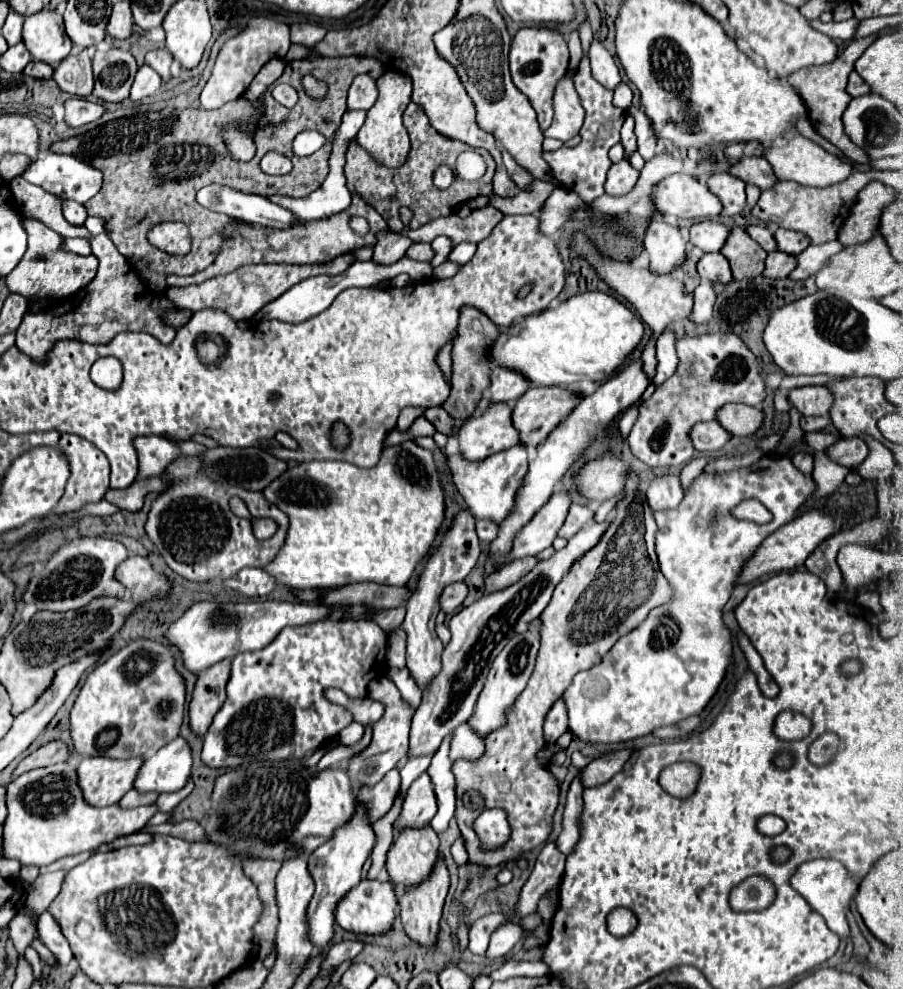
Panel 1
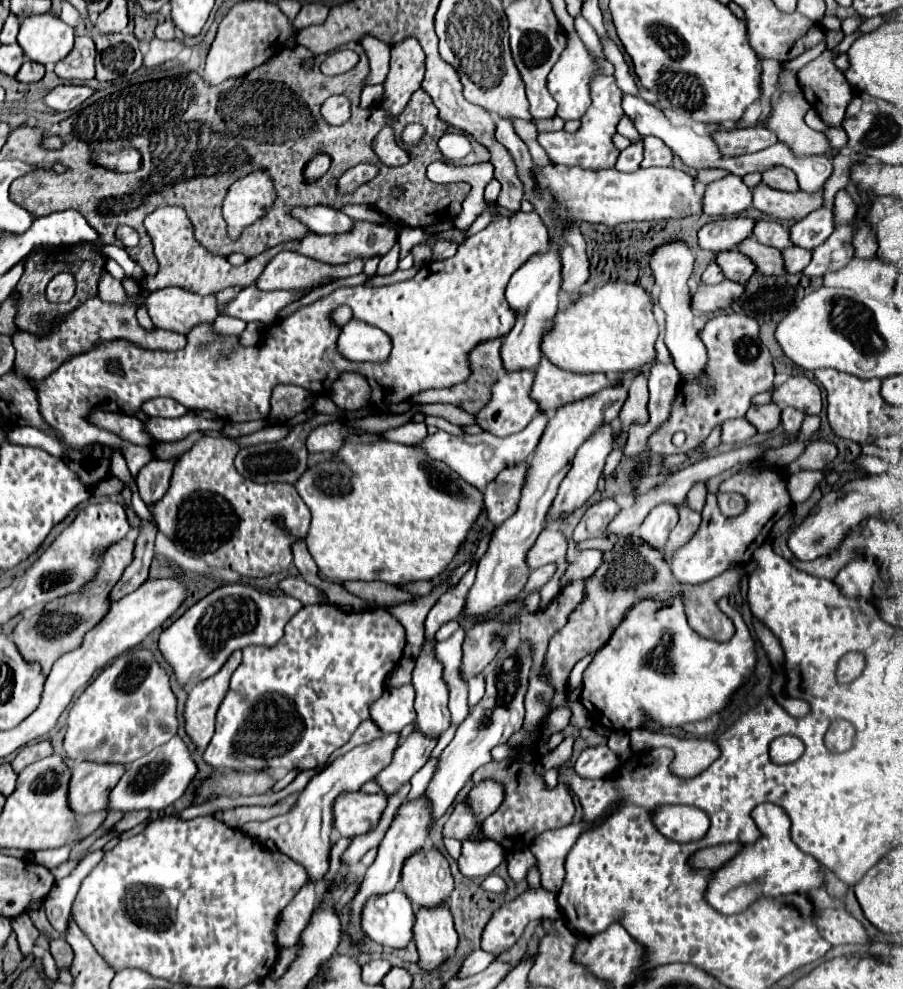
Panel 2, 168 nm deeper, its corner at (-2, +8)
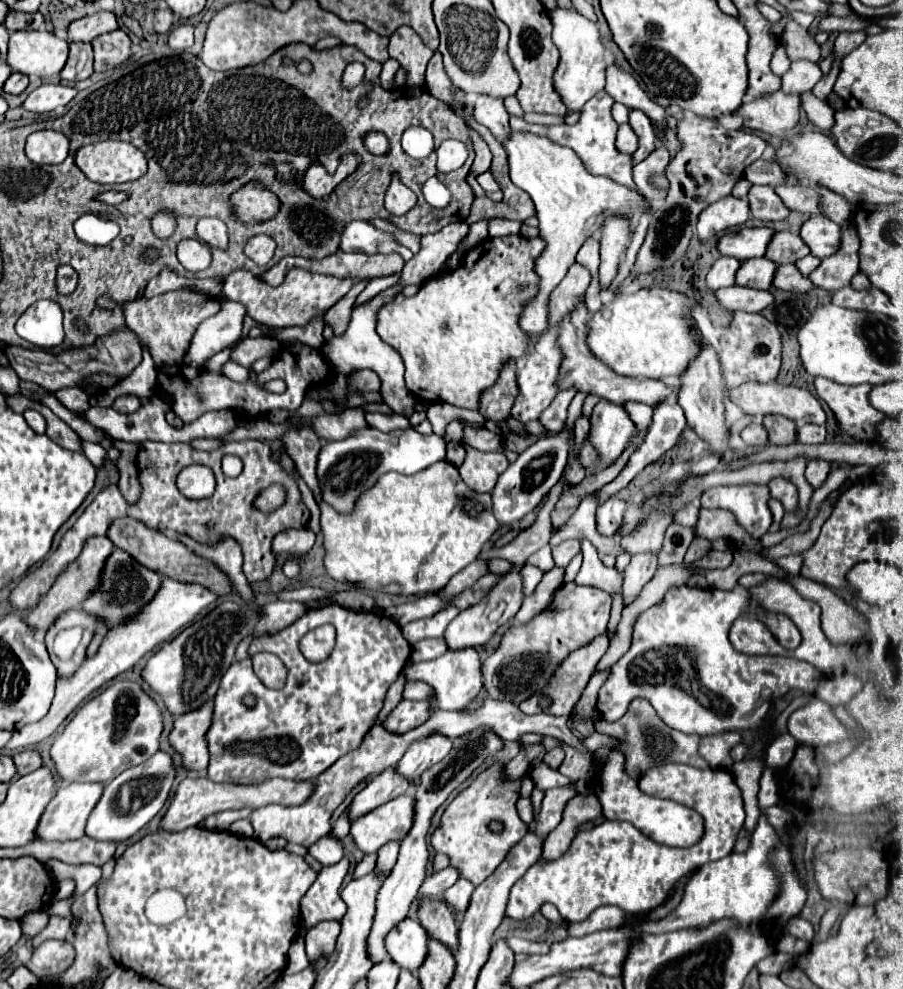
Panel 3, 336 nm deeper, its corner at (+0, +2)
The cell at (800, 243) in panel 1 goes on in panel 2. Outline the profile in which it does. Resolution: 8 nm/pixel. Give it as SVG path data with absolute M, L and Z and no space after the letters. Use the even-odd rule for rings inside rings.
M824 189L824 191L826 191L824 205L808 213L808 217L800 219L796 225L792 225L790 237L794 245L804 249L814 249L820 243L824 243L834 231L834 195L840 189Z

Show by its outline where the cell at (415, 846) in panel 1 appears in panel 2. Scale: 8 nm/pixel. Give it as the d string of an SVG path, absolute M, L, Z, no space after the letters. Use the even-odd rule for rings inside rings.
M418 851L402 869L402 889L414 909L434 909L448 903L454 879L448 861L436 851Z

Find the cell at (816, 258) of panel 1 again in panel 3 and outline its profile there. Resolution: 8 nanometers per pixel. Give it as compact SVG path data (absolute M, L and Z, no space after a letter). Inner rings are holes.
M852 223L842 225L842 237L840 237L840 249L822 259L822 263L808 275L808 279L828 291L836 291L850 283L854 273L858 271L858 233Z

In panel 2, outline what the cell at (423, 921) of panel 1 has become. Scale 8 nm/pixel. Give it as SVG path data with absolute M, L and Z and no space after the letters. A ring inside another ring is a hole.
M448 905L416 911L414 941L420 955L418 965L424 971L438 969L440 963L454 955L458 945L458 933L454 929Z

